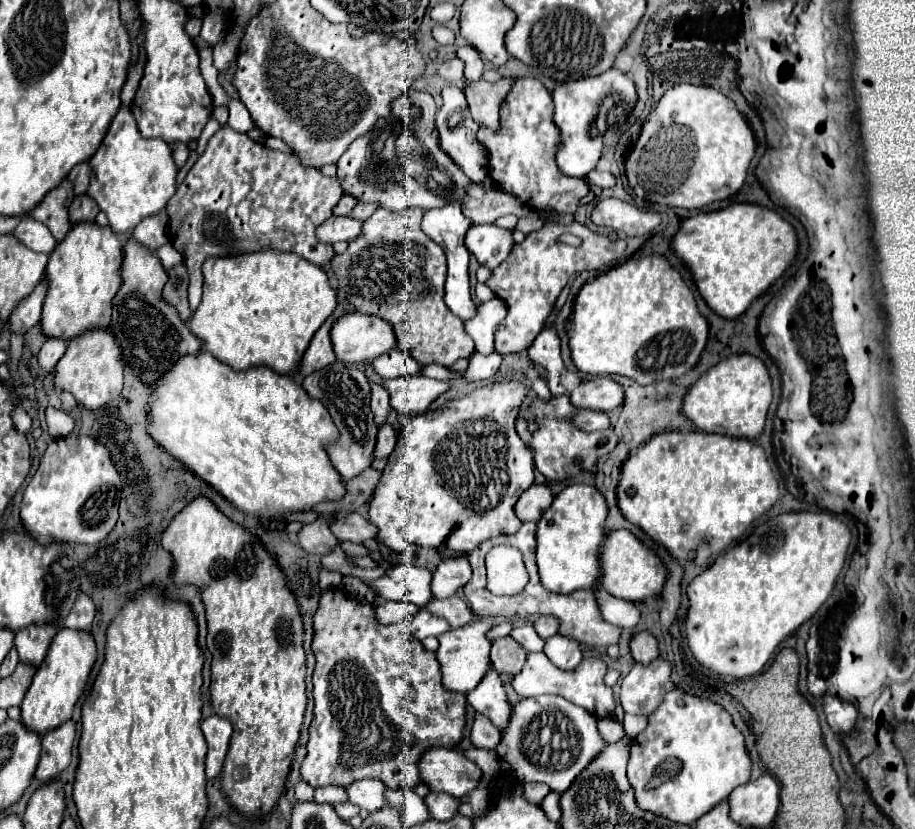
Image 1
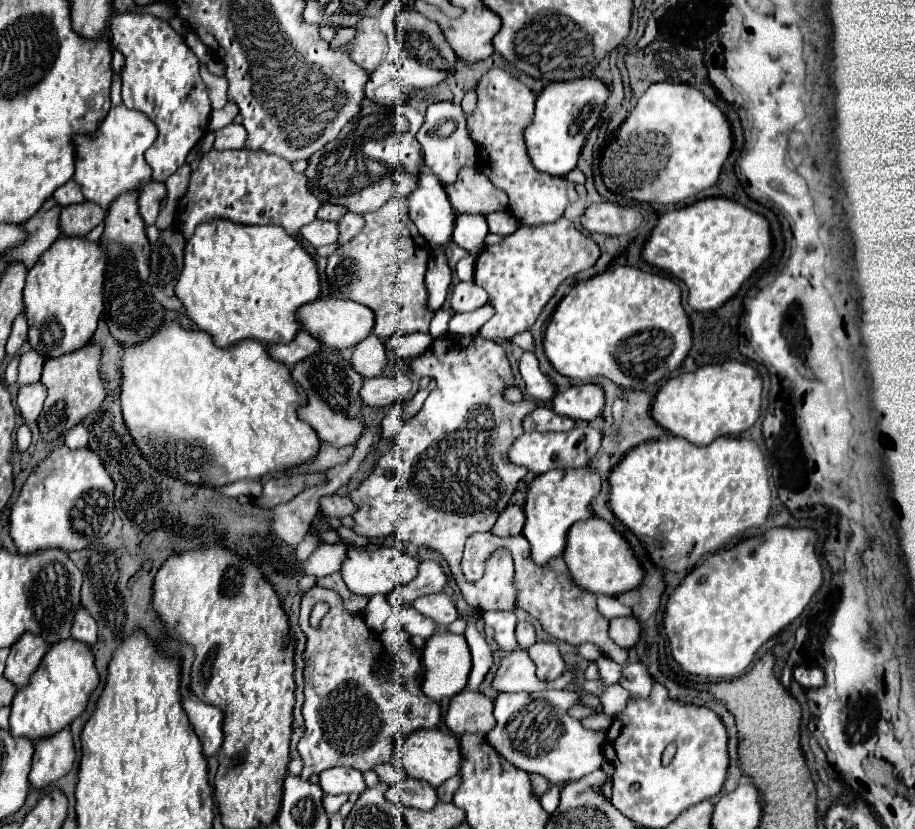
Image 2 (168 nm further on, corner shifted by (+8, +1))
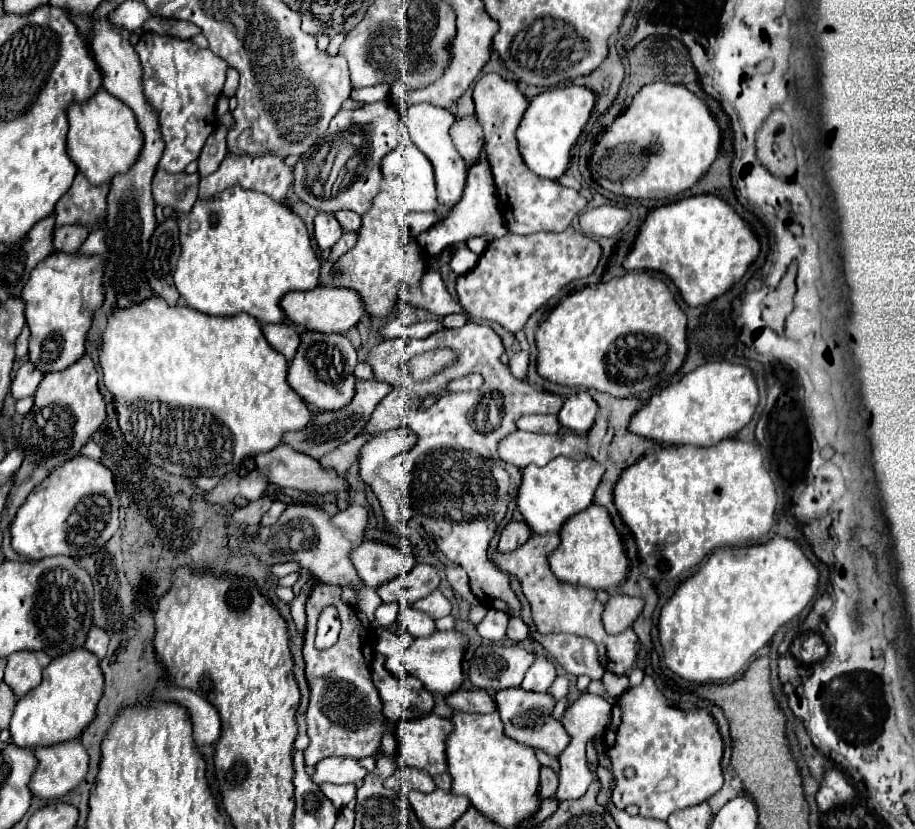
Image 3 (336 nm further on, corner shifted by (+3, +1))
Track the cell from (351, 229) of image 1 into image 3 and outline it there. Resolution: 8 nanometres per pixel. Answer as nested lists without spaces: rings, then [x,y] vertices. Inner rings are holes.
[[[318,214],[314,220],[314,238],[318,242],[320,250],[328,250],[332,248],[338,238],[342,236],[342,228],[338,224],[338,220],[334,218],[334,214]]]

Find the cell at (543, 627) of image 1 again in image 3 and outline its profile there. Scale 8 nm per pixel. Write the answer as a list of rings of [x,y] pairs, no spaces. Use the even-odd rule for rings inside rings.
[[[516,616],[516,618],[510,618],[510,622],[508,622],[508,638],[510,640],[514,640],[514,642],[522,642],[522,640],[528,640],[528,626],[526,626],[526,622],[520,618],[520,616]]]

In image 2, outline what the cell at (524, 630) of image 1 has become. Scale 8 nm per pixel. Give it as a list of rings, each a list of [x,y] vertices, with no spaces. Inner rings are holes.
[[[485,612],[483,620],[495,630],[495,640],[505,652],[519,648],[519,642],[515,640],[515,628],[519,620],[513,612]]]

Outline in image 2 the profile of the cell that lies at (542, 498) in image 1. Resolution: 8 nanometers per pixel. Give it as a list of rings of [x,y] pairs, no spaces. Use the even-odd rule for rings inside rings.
[[[509,504],[497,518],[497,524],[493,526],[493,534],[495,536],[517,536],[523,532],[523,524],[525,524],[523,516],[523,506],[521,504]]]

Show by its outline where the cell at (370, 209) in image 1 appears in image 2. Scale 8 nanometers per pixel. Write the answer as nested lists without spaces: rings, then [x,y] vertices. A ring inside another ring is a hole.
[[[347,212],[347,214],[339,220],[339,228],[341,228],[339,244],[343,244],[345,240],[351,240],[351,238],[363,228],[363,216],[361,216],[361,214]]]

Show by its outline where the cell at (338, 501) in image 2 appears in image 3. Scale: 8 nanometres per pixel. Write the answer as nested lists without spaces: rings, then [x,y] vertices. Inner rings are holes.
[[[278,444],[270,452],[266,452],[264,456],[256,456],[254,460],[256,460],[258,472],[264,472],[268,476],[270,484],[276,484],[276,486],[282,486],[282,488],[316,490],[318,494],[324,494],[324,492],[330,492],[330,490],[340,490],[340,492],[350,490],[350,486],[340,476],[336,476],[336,472],[324,470],[318,460],[314,460],[314,458],[302,454],[302,452],[296,452],[294,448],[290,448],[286,444]]]

